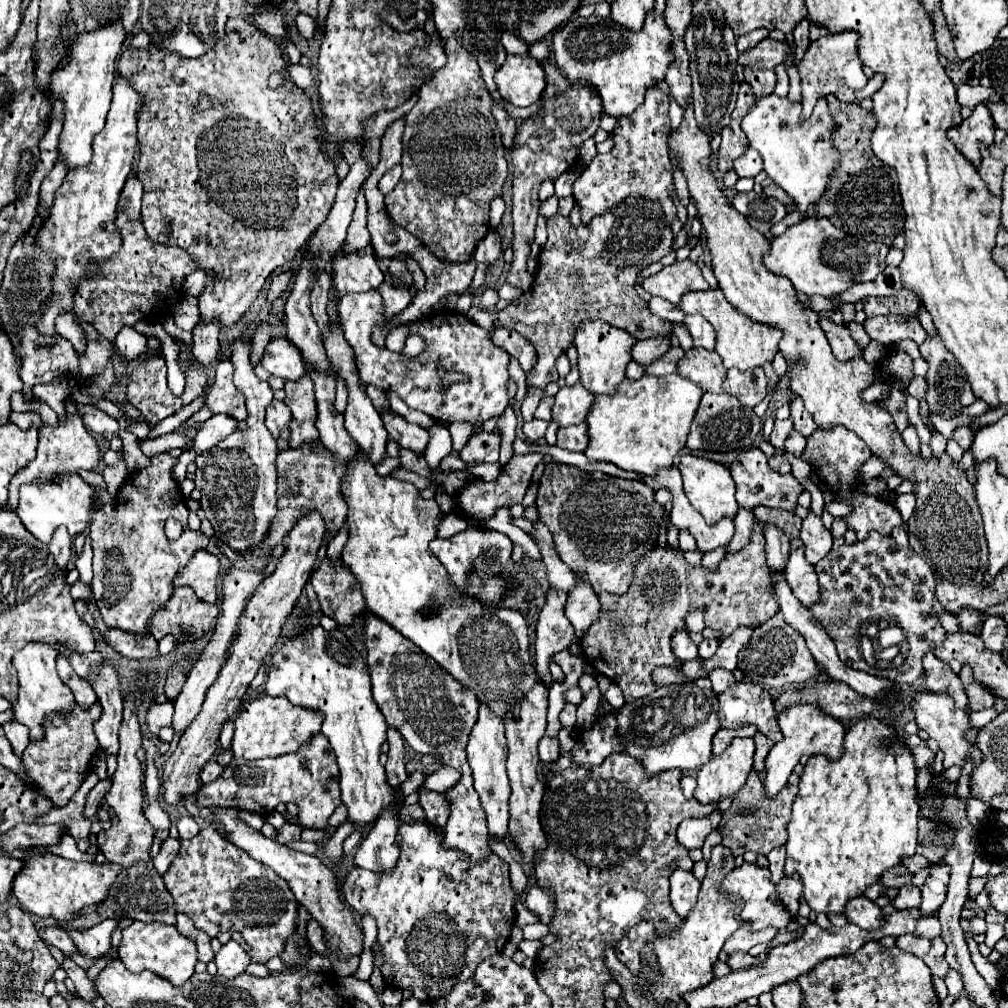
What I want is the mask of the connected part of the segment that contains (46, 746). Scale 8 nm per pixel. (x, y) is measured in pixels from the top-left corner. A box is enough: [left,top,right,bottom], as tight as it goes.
[22,704,100,806]

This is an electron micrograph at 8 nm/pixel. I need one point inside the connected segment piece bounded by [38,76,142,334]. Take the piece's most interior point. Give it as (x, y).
(81, 228)

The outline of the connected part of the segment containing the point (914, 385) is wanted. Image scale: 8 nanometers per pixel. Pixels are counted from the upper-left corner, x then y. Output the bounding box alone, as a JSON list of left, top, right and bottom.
[908,376,928,400]

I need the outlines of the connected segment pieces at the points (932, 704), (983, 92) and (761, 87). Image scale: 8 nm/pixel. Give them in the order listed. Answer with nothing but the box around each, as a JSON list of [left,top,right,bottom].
[[910,690,982,768],[958,84,1002,110],[744,68,776,98]]

